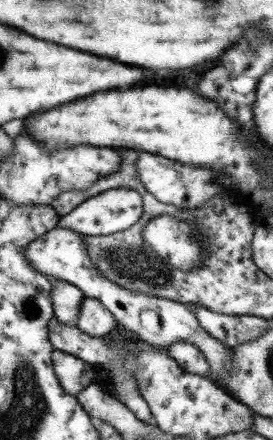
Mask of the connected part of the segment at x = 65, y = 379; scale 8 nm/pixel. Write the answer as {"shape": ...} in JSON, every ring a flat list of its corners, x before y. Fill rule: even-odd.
{"shape":[[62,351,51,352,51,365,61,389,72,396,86,388,94,374,93,365]]}

